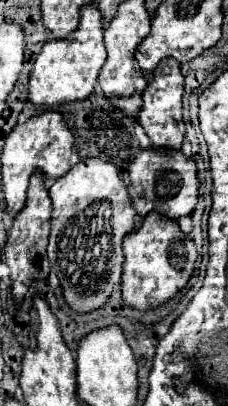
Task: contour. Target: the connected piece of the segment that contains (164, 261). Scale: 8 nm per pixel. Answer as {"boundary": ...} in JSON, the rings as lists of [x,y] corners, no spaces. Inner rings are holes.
{"boundary":[[[149,212],[143,218],[139,230],[131,232],[123,240],[125,266],[123,266],[123,302],[131,308],[147,312],[149,308],[159,308],[167,300],[171,300],[193,274],[193,266],[197,260],[195,244],[189,236],[185,236],[177,222],[167,220],[157,212]]]}

